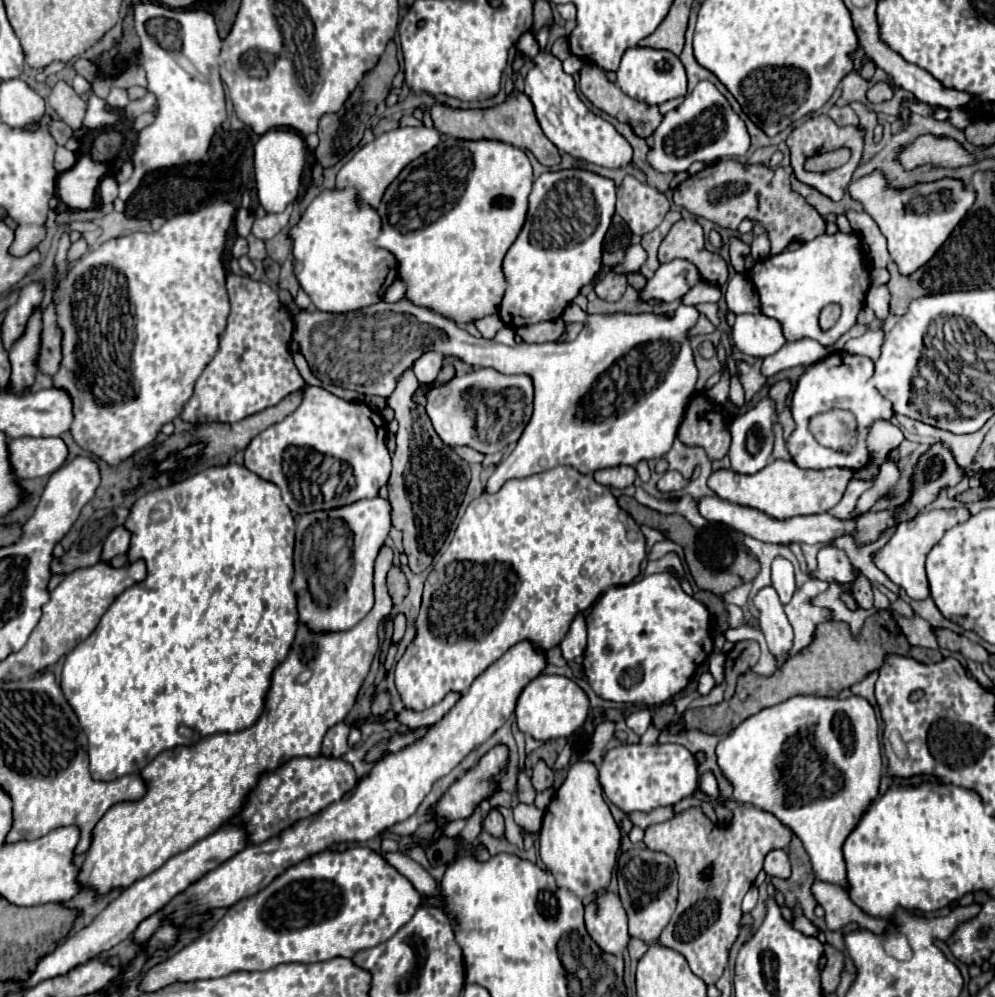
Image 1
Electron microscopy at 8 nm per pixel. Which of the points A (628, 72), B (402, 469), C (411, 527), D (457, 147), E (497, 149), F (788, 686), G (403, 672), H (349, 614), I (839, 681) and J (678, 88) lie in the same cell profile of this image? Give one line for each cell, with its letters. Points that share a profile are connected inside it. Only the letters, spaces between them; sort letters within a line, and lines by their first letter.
A J
B C
D E
F I
G
H

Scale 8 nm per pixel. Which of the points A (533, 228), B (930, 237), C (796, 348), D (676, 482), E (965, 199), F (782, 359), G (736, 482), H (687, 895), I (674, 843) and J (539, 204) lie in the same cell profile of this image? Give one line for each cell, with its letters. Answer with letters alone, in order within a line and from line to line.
A J
B E
C F
D
G
H I

